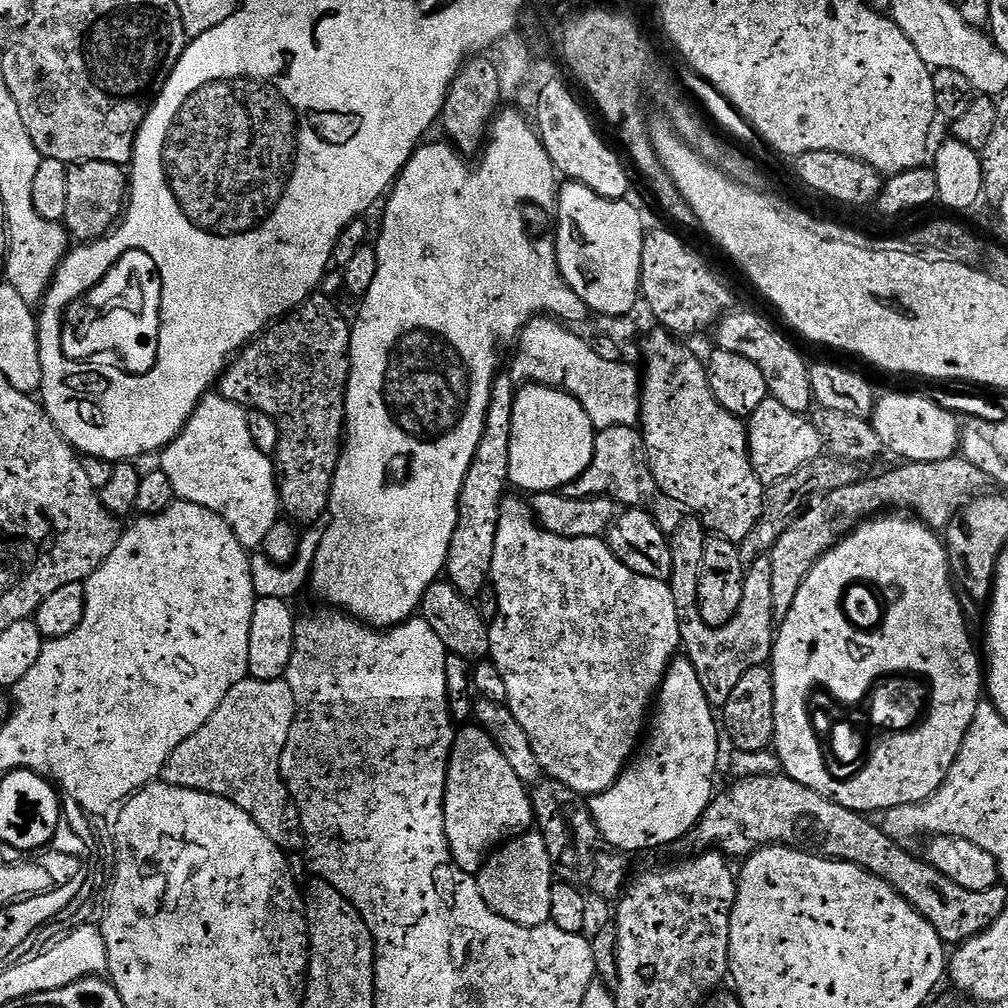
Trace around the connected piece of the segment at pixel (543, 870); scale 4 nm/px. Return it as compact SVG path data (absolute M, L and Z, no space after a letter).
M529 830L504 841L475 873L475 878L482 902L486 902L494 914L527 928L551 921L550 890L554 883L554 869L550 850L546 850L546 842L538 830Z

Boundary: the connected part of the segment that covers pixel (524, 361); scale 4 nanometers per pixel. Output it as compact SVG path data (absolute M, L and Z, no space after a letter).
M556 318L531 320L518 337L520 353L513 358L510 367L513 381L520 386L531 382L570 393L598 430L635 425L640 419L641 377L639 380L620 360L598 358L591 343L576 332L579 331Z

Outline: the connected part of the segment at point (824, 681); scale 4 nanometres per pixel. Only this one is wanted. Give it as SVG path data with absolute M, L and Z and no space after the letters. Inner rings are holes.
M880 514L865 520L856 531L848 533L814 565L794 598L794 606L790 606L790 614L786 614L786 618L779 621L772 646L770 667L774 678L774 751L780 757L783 775L794 778L794 782L802 782L802 786L838 802L838 806L846 806L846 810L865 814L883 814L890 808L907 804L919 806L935 794L950 774L951 766L962 748L963 738L970 730L974 712L986 692L986 672L982 667L982 656L978 651L977 641L975 644L968 633L968 620L964 617L963 606L960 605L961 597L958 592L956 597L955 591L957 592L957 589L954 587L952 571L948 565L948 549L945 548L943 539L921 520L908 514ZM879 608L880 629L877 632L859 632L852 625L859 612L876 612ZM901 674L911 674L913 677L929 680L931 685L936 684L936 704L927 709L917 737L905 736L902 740L896 740L896 683L902 679ZM856 768L864 769L856 776Z

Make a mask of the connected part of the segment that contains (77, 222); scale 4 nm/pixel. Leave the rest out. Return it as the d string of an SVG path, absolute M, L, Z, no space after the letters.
M93 160L73 164L68 170L66 187L66 214L62 223L69 237L76 242L103 240L126 211L130 180L125 169L119 164Z

